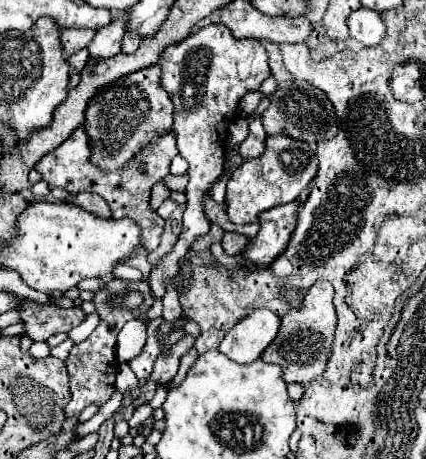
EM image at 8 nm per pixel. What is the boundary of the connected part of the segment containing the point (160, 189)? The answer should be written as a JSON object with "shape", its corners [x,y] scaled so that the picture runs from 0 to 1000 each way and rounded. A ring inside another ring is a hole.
{"shape":[[[387,397],[364,401],[354,410],[354,453],[369,458],[387,436],[397,436],[397,423],[401,423],[401,414],[397,414],[397,405]]]}

